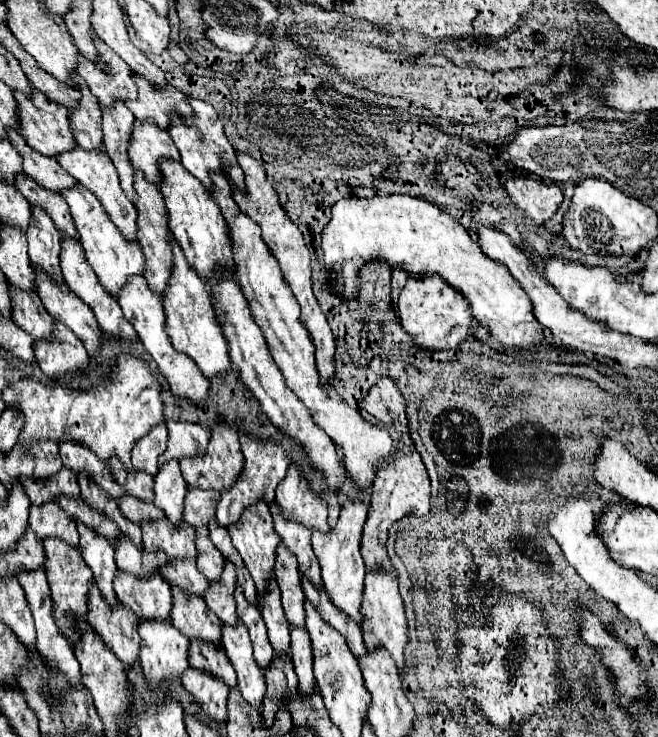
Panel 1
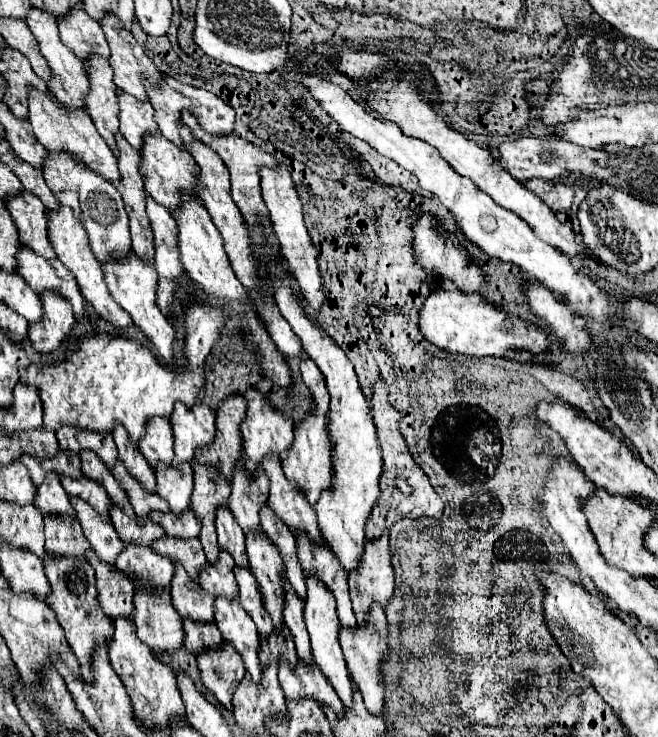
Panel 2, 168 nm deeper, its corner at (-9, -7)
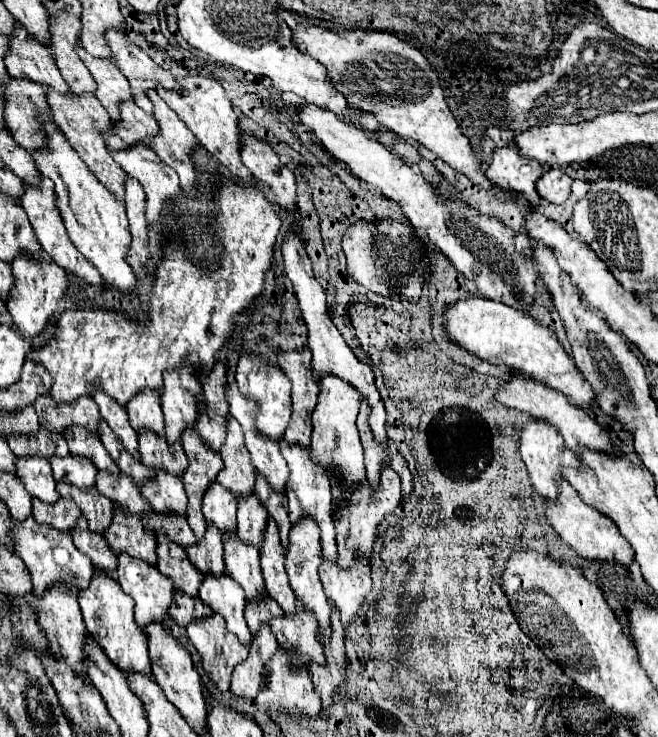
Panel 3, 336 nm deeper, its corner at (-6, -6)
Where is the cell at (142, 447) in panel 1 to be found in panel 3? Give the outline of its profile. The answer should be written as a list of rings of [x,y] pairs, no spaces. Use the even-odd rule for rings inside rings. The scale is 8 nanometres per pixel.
[[[139,391],[139,395],[135,395],[127,403],[127,411],[129,411],[131,427],[135,429],[147,427],[163,437],[165,423],[161,411],[161,395],[157,391]]]

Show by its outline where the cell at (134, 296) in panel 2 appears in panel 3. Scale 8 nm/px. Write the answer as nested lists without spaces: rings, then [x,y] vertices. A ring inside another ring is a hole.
[[[39,117],[37,121],[43,125],[47,133],[47,147],[41,153],[35,153],[33,159],[37,171],[41,175],[47,175],[55,183],[55,203],[73,245],[99,269],[103,281],[109,287],[121,293],[133,293],[135,273],[125,261],[131,243],[125,205],[99,183],[99,179],[87,169],[83,159],[77,155],[77,151],[67,143],[67,139],[63,139],[63,135],[55,129],[55,125],[47,117]]]

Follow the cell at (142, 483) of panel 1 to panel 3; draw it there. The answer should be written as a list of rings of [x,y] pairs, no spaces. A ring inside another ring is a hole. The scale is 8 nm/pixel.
[[[95,391],[93,399],[95,399],[97,405],[99,405],[101,417],[109,423],[109,427],[111,427],[113,433],[121,439],[121,443],[125,445],[125,449],[127,449],[135,459],[139,459],[139,453],[137,453],[137,433],[135,433],[135,429],[129,425],[127,409],[125,409],[125,407],[119,407],[119,403],[115,403],[115,399],[111,399],[109,395],[105,395],[103,391]]]

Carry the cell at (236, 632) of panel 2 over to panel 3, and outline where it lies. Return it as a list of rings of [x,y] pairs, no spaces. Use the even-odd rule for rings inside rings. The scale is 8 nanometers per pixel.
[[[205,575],[199,587],[199,597],[215,613],[223,615],[227,629],[233,631],[239,641],[251,643],[251,631],[247,631],[245,621],[245,591],[229,575]]]

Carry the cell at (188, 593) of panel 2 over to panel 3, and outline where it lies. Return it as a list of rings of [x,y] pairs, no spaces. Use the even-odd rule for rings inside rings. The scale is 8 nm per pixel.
[[[157,533],[155,537],[157,537],[157,569],[163,575],[171,577],[177,589],[191,597],[197,597],[203,573],[199,573],[199,569],[187,559],[183,547],[171,543],[171,539],[167,539],[167,535],[163,533]]]

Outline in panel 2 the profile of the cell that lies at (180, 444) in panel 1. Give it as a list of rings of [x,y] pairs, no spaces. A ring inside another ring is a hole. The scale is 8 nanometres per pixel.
[[[178,402],[174,408],[174,416],[170,418],[170,424],[172,424],[174,448],[176,448],[172,466],[190,462],[194,454],[206,448],[216,436],[214,412],[210,412],[210,408],[206,406],[192,406],[188,410],[182,402]]]

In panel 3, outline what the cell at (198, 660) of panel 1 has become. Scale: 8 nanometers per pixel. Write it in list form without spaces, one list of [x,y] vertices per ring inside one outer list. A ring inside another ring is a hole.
[[[173,591],[173,601],[169,607],[169,615],[177,621],[177,625],[187,627],[191,621],[211,615],[211,607],[207,607],[199,597],[189,597],[183,591]]]

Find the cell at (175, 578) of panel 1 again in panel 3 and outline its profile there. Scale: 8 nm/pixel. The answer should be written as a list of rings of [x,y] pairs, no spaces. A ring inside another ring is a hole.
[[[151,511],[151,515],[147,515],[147,529],[153,529],[153,533],[155,531],[167,533],[169,539],[179,543],[181,547],[189,547],[189,545],[197,543],[197,539],[195,539],[185,515]]]

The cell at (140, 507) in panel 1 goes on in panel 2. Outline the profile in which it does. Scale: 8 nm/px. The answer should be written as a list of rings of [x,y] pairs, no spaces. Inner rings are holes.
[[[118,460],[118,472],[112,472],[112,474],[118,480],[118,484],[122,486],[122,490],[128,494],[130,504],[134,506],[138,518],[146,520],[152,510],[158,510],[158,512],[168,512],[170,510],[170,508],[166,508],[166,502],[158,494],[146,492],[134,478],[126,476],[126,468],[122,468],[120,460]]]

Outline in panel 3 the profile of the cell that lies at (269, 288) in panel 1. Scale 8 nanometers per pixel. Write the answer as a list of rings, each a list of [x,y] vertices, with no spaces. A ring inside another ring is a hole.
[[[147,89],[147,97],[149,97],[149,101],[153,103],[153,117],[155,117],[157,123],[159,123],[159,133],[157,133],[155,137],[145,139],[143,143],[145,143],[145,145],[163,161],[163,163],[167,163],[171,169],[177,171],[179,181],[181,181],[181,187],[193,197],[193,195],[195,195],[197,171],[195,171],[195,163],[193,163],[193,157],[191,157],[191,155],[193,155],[193,149],[199,147],[199,141],[191,135],[191,131],[187,131],[185,123],[181,123],[181,121],[177,119],[175,111],[169,109],[169,105],[157,95],[155,89]]]

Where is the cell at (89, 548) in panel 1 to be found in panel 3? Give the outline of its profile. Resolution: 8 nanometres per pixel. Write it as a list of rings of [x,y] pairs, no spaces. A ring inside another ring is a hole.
[[[57,483],[57,491],[61,497],[71,497],[79,505],[81,513],[87,517],[91,525],[91,531],[105,533],[105,529],[111,525],[113,505],[105,495],[97,491],[97,487],[79,489],[69,483]]]

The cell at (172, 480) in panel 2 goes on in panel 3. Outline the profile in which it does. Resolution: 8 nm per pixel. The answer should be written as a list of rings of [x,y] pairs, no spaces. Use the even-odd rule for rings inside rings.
[[[149,429],[137,431],[139,437],[139,455],[147,467],[163,467],[175,475],[183,475],[187,467],[187,457],[181,443],[169,445],[165,437],[155,435]]]

